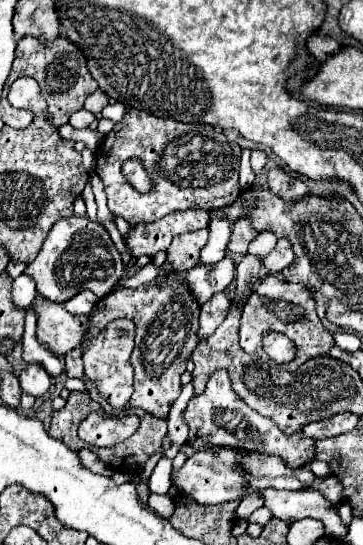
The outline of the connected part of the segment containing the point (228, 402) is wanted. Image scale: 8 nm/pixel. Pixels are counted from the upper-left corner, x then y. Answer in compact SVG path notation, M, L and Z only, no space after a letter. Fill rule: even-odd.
M224 368L216 370L210 376L206 392L202 396L196 396L188 402L184 420L190 428L188 444L196 448L234 446L240 450L250 450L266 456L280 456L288 468L302 468L316 458L316 442L312 438L306 438L300 432L288 436L280 432L280 428L272 420L256 414L248 404L244 404L244 400L232 390L228 370Z

